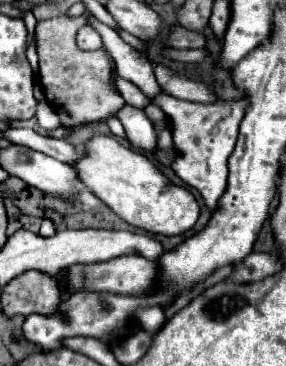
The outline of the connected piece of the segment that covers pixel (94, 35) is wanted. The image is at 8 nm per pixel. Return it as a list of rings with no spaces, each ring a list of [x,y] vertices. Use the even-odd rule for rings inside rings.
[[[85,25],[78,31],[78,47],[82,51],[96,51],[102,47],[102,37],[98,35],[98,31],[89,25]]]

